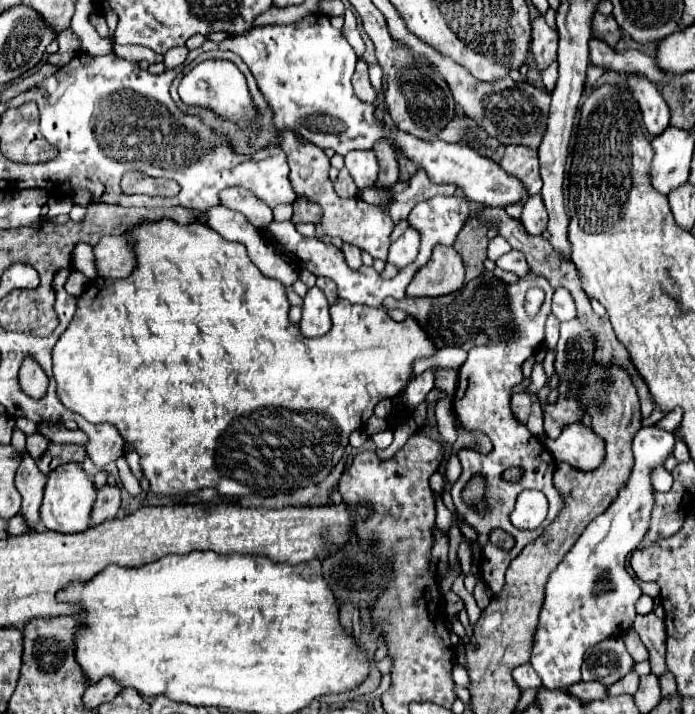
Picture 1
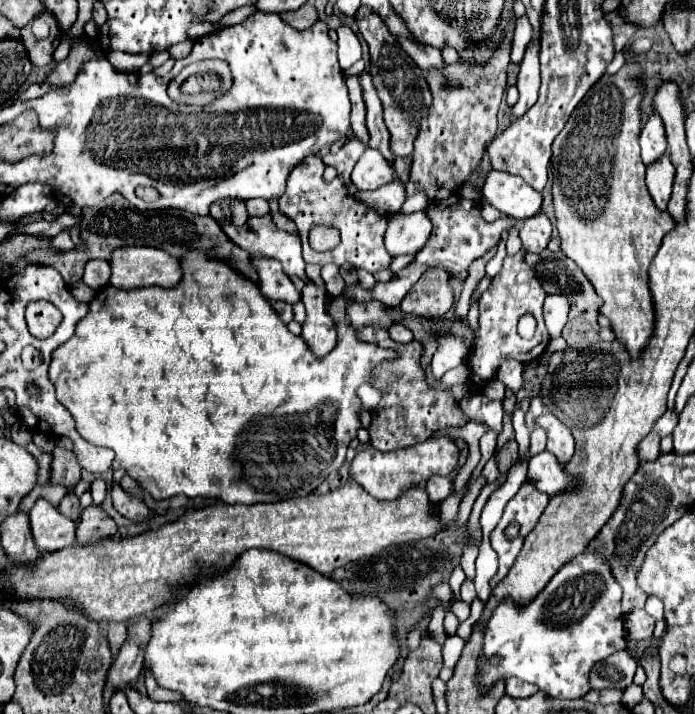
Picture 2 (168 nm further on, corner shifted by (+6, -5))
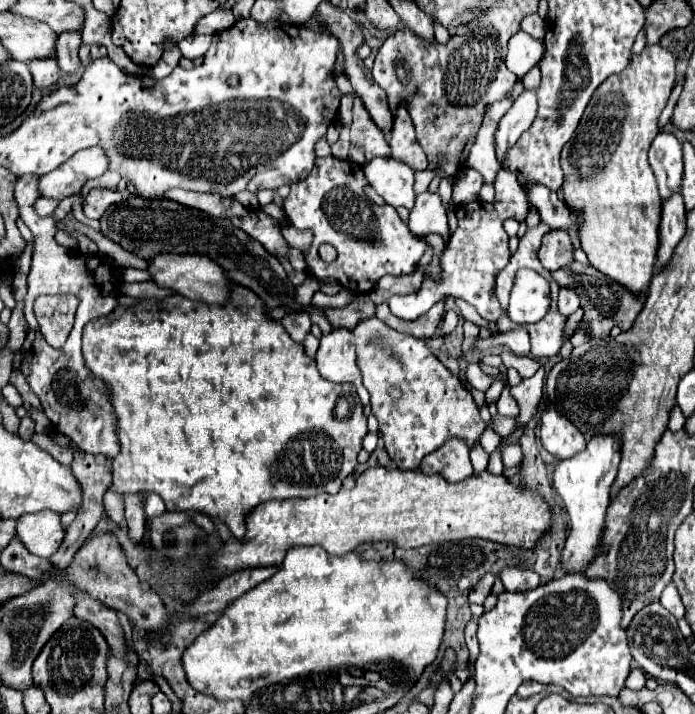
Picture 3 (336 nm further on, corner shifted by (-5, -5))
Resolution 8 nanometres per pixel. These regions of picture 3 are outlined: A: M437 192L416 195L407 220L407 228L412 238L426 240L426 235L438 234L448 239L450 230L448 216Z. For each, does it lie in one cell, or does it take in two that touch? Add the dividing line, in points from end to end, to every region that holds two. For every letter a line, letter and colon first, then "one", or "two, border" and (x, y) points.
A: one

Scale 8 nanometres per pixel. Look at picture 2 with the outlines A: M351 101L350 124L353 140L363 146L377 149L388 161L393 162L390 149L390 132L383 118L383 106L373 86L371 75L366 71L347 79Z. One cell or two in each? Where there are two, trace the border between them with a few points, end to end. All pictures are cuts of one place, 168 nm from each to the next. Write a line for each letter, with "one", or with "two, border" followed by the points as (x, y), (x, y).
A: two, border (357, 75), (365, 107), (364, 119), (369, 145)

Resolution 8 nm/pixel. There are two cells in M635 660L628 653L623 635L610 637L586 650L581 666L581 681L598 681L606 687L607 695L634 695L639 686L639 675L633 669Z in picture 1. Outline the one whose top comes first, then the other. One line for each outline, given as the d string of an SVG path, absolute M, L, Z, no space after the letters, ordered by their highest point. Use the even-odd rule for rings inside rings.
M623 635L610 637L586 650L581 666L581 681L598 681L606 687L629 674L634 664Z
M634 669L629 671L625 677L619 678L617 682L606 686L607 695L621 695L631 694L634 695L639 686L639 675Z

